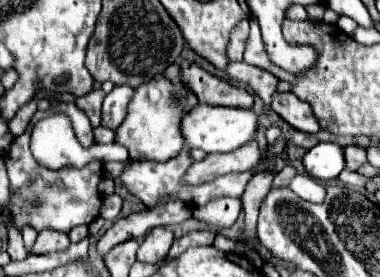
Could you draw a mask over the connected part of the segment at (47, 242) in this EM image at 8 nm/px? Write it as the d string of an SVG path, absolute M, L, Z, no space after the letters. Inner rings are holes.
M41 230L31 252L33 254L47 254L47 252L57 252L57 250L65 250L69 246L69 236L63 232L55 232L55 230Z

